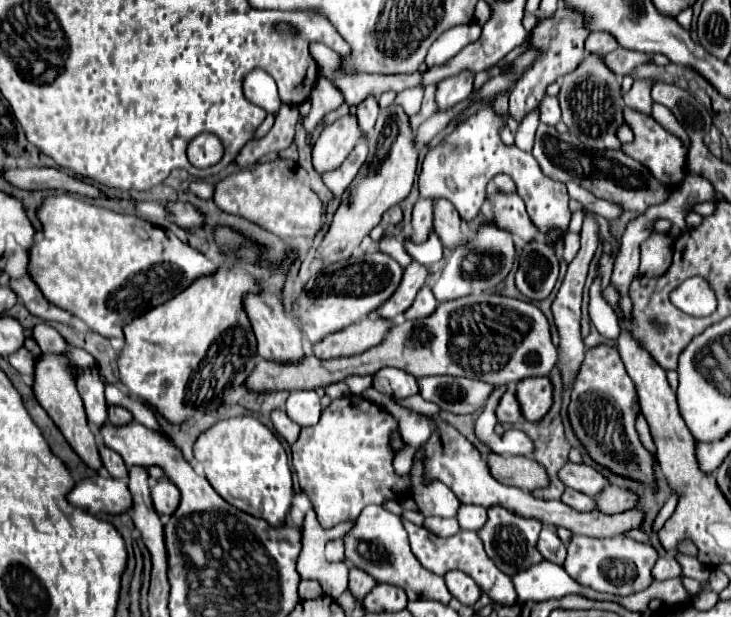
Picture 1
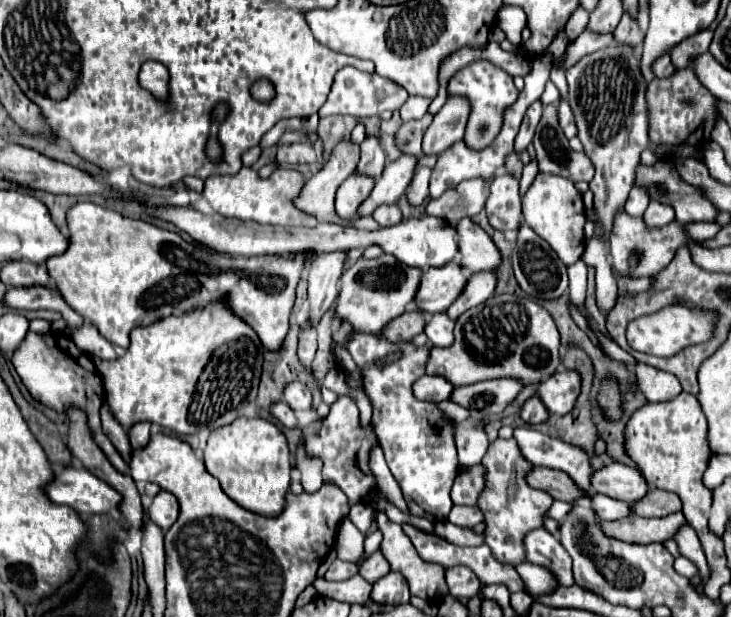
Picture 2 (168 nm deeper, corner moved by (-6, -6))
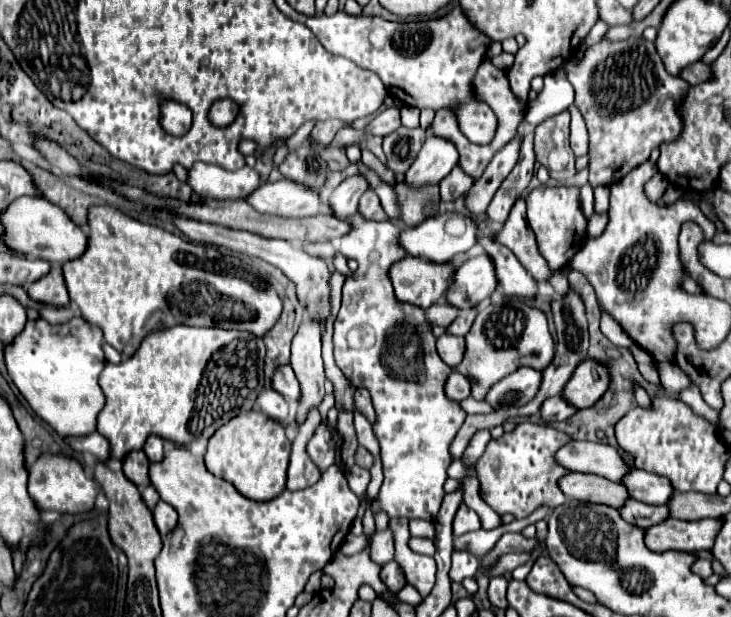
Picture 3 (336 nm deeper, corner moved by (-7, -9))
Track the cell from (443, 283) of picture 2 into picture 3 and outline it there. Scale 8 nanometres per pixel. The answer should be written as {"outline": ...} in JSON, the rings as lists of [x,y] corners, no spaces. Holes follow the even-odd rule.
{"outline":[[[483,250],[481,254],[471,254],[457,270],[455,270],[455,278],[453,284],[447,292],[447,302],[461,308],[461,310],[477,310],[479,304],[489,298],[495,290],[497,290],[497,276],[495,276],[495,264],[491,260],[491,256],[487,256]]]}

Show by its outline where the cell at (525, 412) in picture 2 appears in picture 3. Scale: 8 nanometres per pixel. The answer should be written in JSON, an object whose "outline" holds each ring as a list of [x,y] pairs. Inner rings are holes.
{"outline":[[[553,396],[549,400],[543,402],[541,406],[541,416],[545,422],[559,422],[559,420],[567,420],[575,414],[575,406],[571,406],[563,396]]]}

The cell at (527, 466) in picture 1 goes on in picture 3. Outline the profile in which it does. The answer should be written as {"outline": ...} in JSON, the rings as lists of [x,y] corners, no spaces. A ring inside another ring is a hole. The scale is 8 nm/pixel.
{"outline":[[[571,472],[559,480],[559,486],[569,498],[581,500],[581,502],[595,502],[595,504],[607,504],[613,508],[623,508],[623,504],[631,500],[623,484],[617,484],[593,474]]]}

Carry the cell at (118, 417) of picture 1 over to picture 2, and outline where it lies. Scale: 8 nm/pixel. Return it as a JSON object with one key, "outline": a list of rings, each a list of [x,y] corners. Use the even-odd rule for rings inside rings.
{"outline":[[[140,421],[138,425],[132,425],[130,431],[128,431],[128,439],[130,439],[130,445],[134,449],[144,447],[148,443],[148,439],[150,439],[150,423]]]}

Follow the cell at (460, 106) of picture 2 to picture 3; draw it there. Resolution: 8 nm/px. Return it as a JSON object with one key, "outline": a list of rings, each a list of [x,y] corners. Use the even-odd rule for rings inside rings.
{"outline":[[[429,134],[419,156],[411,164],[411,168],[405,172],[403,182],[409,188],[439,184],[457,166],[457,160],[459,160],[457,148],[449,140]]]}

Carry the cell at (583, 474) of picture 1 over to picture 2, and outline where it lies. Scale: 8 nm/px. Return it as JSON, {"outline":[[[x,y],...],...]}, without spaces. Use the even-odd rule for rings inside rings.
{"outline":[[[612,463],[608,467],[594,471],[590,481],[592,481],[590,487],[596,493],[614,497],[618,501],[626,501],[630,505],[634,505],[638,499],[642,499],[644,493],[648,491],[644,477],[636,469],[626,467],[622,463]]]}

